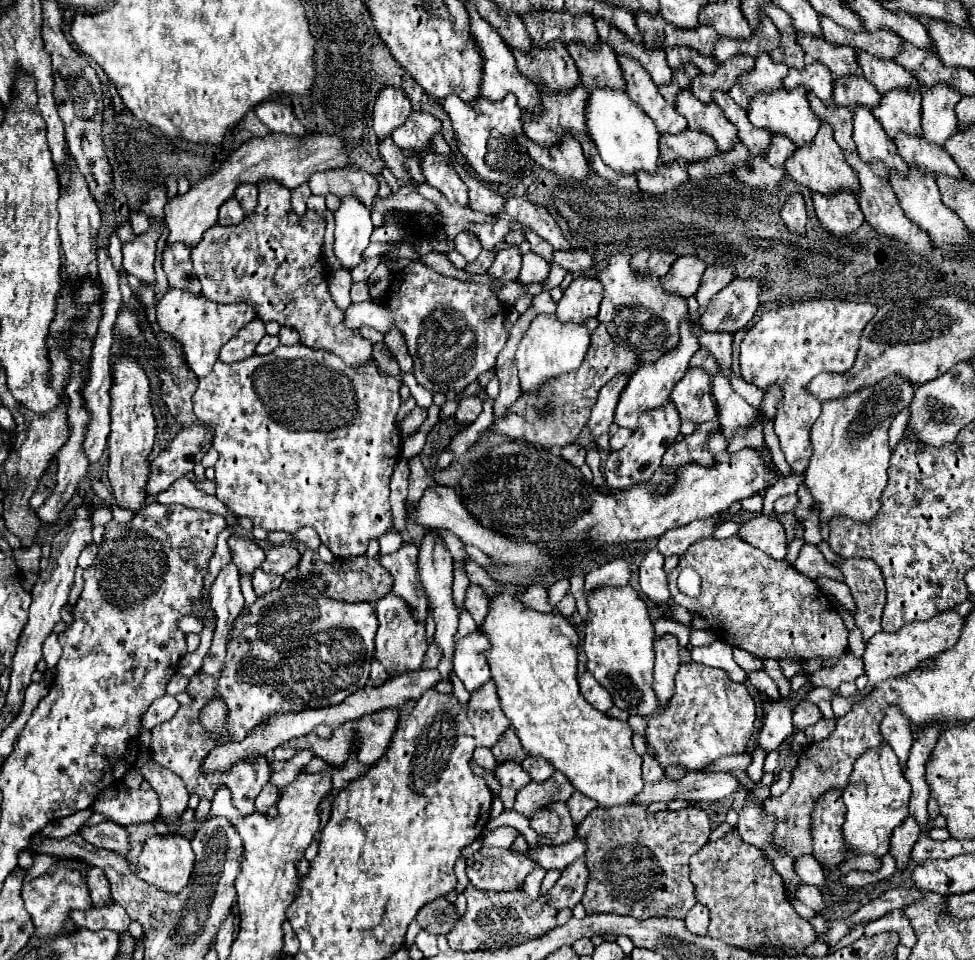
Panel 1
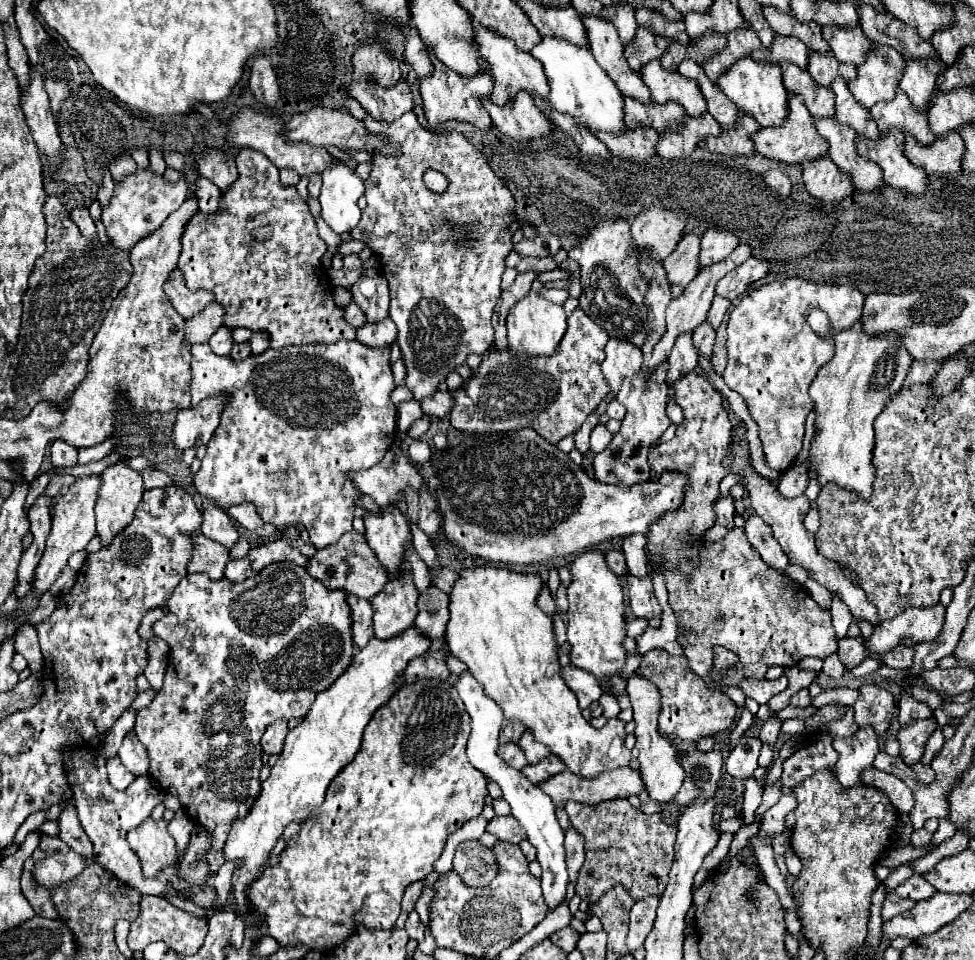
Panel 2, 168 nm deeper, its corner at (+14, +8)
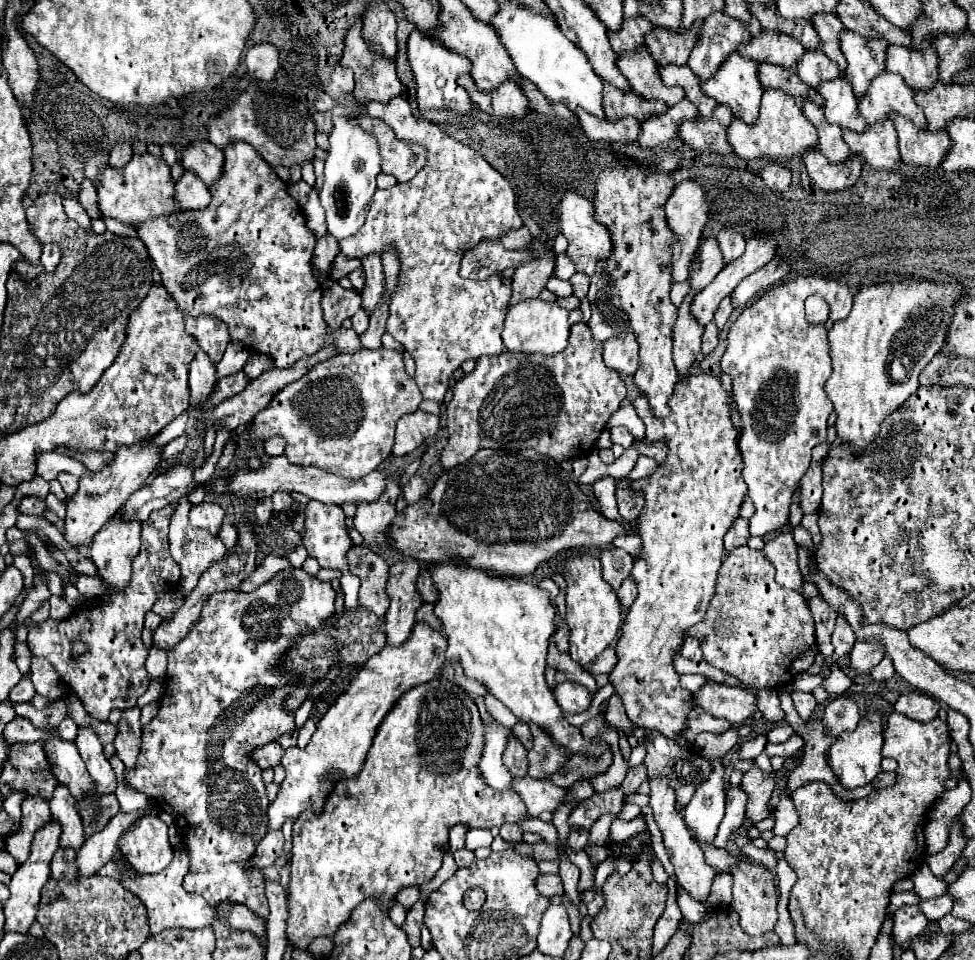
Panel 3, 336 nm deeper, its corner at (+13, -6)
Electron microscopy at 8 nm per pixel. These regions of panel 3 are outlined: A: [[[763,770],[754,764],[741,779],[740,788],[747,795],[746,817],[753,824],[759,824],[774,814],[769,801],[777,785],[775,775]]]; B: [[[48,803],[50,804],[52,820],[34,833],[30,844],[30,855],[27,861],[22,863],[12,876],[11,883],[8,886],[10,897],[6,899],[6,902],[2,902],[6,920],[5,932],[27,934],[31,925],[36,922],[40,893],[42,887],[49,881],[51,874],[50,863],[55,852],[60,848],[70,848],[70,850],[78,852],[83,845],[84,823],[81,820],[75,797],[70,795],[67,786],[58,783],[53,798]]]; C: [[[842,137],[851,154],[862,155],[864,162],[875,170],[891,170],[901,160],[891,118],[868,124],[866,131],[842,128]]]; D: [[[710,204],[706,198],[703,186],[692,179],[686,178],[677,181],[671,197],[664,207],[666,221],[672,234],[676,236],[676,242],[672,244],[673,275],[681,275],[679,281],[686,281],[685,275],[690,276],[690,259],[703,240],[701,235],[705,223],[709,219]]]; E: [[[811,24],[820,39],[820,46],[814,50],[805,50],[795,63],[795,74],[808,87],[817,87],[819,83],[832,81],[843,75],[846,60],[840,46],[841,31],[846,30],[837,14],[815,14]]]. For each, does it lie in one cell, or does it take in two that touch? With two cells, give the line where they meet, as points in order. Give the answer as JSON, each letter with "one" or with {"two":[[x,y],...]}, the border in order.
{"A":"one","B":{"two":[[52,820],[57,821],[61,829],[59,835],[60,847]]},"C":"one","D":"one","E":{"two":[[820,46],[823,53],[842,72]]}}

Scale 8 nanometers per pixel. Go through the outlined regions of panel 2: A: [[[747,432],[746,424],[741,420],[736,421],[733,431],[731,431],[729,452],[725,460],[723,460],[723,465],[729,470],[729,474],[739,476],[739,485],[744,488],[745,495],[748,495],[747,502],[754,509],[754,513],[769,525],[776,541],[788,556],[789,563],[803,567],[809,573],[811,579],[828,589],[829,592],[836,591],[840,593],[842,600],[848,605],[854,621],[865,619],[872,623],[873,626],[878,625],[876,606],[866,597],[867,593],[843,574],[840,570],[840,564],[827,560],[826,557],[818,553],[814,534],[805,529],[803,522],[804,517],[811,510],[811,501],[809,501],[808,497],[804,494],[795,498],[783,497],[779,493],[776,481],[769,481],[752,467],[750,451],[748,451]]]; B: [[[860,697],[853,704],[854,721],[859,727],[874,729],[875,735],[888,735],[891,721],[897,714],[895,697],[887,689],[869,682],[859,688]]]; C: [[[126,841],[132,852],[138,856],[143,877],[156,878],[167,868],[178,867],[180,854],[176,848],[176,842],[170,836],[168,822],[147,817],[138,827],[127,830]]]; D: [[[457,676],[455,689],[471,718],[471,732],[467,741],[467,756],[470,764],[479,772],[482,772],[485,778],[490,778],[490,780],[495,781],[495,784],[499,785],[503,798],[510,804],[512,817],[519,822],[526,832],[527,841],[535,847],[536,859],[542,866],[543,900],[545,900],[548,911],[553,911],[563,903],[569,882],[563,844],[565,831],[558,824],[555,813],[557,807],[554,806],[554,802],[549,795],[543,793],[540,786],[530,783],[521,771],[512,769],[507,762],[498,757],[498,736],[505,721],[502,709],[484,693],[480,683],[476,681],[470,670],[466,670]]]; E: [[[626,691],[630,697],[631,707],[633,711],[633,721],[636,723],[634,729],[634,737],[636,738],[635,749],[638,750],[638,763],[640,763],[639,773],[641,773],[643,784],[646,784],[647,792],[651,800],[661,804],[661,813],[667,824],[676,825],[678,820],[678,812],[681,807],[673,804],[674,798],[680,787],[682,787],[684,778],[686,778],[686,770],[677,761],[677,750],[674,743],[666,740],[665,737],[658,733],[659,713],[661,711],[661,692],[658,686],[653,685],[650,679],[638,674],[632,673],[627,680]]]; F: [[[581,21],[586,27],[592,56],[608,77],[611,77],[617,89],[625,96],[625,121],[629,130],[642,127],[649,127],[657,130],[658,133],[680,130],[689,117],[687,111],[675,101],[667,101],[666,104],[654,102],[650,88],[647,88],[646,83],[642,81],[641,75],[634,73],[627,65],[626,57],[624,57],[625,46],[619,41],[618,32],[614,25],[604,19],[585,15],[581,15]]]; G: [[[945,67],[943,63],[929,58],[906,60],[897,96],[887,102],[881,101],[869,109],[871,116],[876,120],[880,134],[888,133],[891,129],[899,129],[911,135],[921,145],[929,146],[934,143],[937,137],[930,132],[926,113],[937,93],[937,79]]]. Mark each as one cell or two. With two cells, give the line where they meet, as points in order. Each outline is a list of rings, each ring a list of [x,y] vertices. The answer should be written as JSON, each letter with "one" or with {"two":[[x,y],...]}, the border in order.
{"A":"one","B":"one","C":"one","D":"one","E":"one","F":{"two":[[625,97],[632,97],[644,104],[654,103]]},"G":{"two":[[898,88],[906,95],[913,108],[925,113]]}}

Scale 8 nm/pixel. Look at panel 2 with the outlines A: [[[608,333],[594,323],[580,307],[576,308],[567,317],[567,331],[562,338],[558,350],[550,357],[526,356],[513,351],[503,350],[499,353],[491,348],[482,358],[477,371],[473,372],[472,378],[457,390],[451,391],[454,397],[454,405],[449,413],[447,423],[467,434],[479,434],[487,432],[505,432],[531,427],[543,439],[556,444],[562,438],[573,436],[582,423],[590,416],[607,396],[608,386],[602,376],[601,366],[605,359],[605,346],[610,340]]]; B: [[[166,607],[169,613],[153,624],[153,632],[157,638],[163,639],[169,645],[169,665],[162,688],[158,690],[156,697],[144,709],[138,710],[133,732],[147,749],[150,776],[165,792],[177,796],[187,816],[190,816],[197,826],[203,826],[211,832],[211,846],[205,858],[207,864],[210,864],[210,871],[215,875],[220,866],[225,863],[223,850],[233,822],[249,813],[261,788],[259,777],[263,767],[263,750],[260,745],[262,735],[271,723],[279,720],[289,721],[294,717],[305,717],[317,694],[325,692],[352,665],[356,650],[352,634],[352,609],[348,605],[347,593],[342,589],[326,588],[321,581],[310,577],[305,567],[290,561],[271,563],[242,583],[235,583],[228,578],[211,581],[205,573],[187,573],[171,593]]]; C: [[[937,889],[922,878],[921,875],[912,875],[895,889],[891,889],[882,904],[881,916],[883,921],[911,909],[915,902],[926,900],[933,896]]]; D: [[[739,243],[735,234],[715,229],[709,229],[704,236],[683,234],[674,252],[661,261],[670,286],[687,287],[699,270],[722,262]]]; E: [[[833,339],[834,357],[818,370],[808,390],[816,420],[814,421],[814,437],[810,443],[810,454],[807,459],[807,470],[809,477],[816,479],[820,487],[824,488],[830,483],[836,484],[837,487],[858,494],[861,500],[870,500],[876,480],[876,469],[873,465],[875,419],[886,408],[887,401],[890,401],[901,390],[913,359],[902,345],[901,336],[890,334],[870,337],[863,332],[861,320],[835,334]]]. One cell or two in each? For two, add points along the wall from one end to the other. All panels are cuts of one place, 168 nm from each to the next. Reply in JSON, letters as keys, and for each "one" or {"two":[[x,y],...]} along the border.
{"A":"one","B":"one","C":{"two":[[888,893],[909,897],[915,901]]},"D":{"two":[[701,236],[696,264],[699,269]]},"E":"one"}

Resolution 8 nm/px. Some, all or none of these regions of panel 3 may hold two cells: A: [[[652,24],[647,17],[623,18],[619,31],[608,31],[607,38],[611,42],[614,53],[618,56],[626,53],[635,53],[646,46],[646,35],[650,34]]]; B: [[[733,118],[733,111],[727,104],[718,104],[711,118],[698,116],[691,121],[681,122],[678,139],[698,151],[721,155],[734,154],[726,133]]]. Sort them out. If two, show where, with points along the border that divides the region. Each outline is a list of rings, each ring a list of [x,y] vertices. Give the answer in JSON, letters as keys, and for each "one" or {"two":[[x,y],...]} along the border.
{"A":"one","B":"one"}

